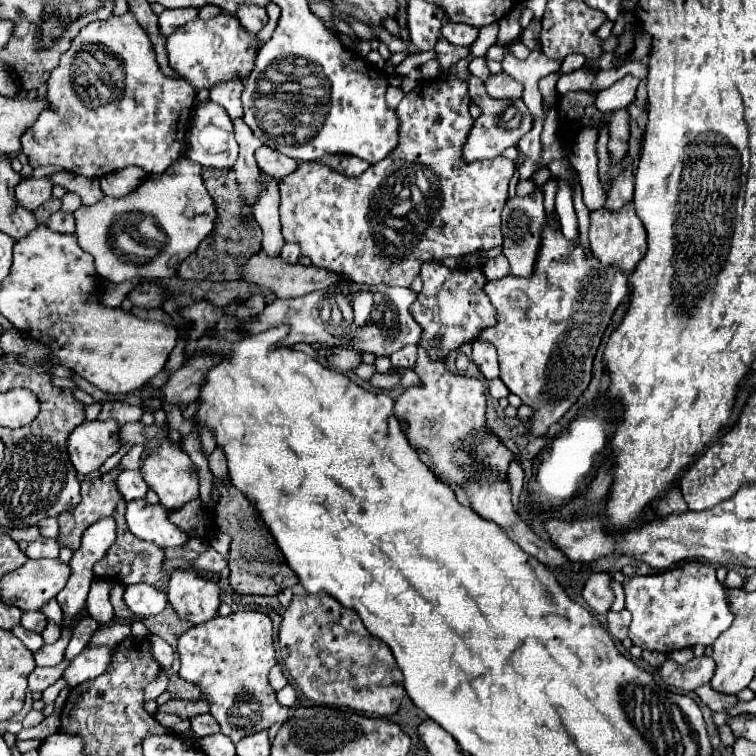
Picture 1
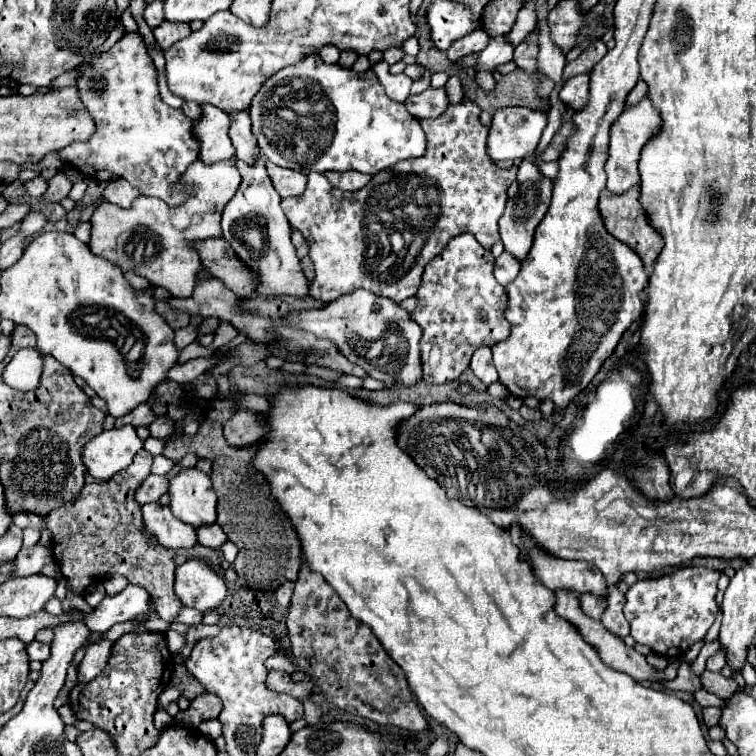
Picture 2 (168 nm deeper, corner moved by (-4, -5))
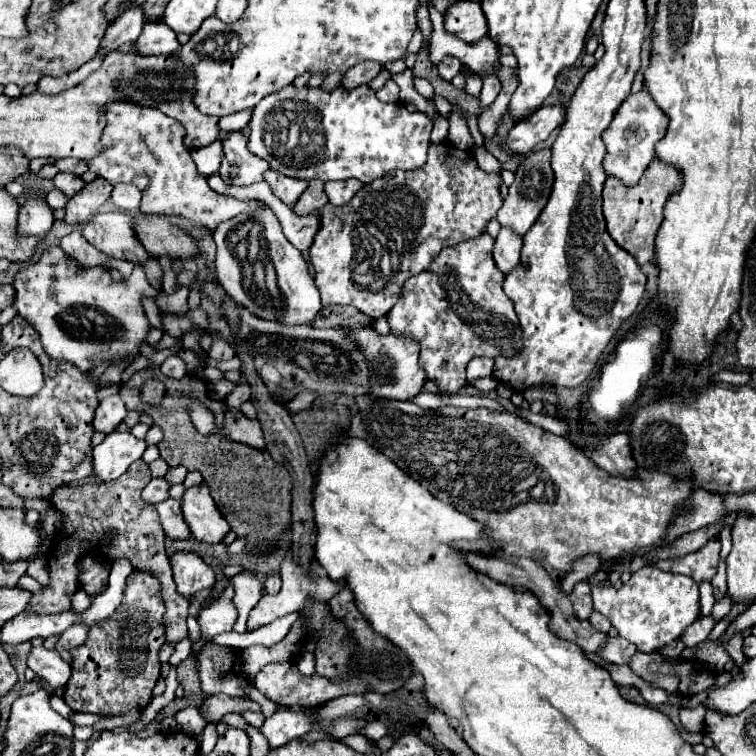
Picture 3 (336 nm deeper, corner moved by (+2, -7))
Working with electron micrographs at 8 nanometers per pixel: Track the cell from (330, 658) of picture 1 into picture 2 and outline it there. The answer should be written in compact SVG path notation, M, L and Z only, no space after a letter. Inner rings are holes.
M302 563L288 613L288 637L294 663L316 681L326 699L350 715L412 733L428 731L428 719L408 689L402 669L382 649L372 629L350 615L346 603L320 573Z

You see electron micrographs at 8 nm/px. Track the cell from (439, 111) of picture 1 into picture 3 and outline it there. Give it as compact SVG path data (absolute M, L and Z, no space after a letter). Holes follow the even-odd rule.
M442 141L442 143L430 143L430 149L428 149L428 161L424 167L420 169L414 169L414 171L390 171L386 175L382 175L380 179L364 185L346 205L330 205L326 203L320 211L318 211L318 217L320 217L320 229L316 233L316 239L310 247L310 261L314 265L314 281L316 281L316 287L320 291L320 297L322 297L322 305L352 305L356 307L358 311L362 311L364 315L372 317L372 319L378 319L382 315L386 315L392 305L400 299L400 293L402 293L402 287L404 283L426 271L430 267L430 263L434 261L434 257L440 253L440 249L444 247L450 247L450 245L456 245L460 243L462 239L472 239L472 237L480 237L484 231L486 231L486 225L490 219L496 217L496 211L498 207L502 205L502 197L500 197L500 185L502 185L502 177L500 175L494 175L494 173L486 173L478 167L476 163L476 157L472 151L462 151L458 147L454 147L452 143L448 141Z

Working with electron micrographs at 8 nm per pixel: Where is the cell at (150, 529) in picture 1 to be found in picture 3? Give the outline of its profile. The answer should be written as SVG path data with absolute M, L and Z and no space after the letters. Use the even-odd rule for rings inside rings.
M166 499L162 503L156 503L154 507L160 515L160 523L168 539L190 539L188 525L180 515L180 499Z

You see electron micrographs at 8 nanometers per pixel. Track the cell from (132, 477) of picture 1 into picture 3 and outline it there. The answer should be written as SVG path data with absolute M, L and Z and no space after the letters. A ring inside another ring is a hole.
M152 479L144 491L142 491L142 499L148 501L148 503L160 503L164 499L168 499L168 485L164 479Z

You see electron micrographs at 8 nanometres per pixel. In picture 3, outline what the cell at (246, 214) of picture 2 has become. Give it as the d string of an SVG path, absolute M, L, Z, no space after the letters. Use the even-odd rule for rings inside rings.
M262 201L258 203L260 207L252 215L236 215L220 223L212 233L218 249L216 281L230 295L230 287L244 287L244 295L232 295L232 299L242 307L248 307L256 317L288 325L308 325L322 307L318 287L308 271L308 263L304 261L302 253L284 237L274 211ZM268 273L274 279L268 279Z

